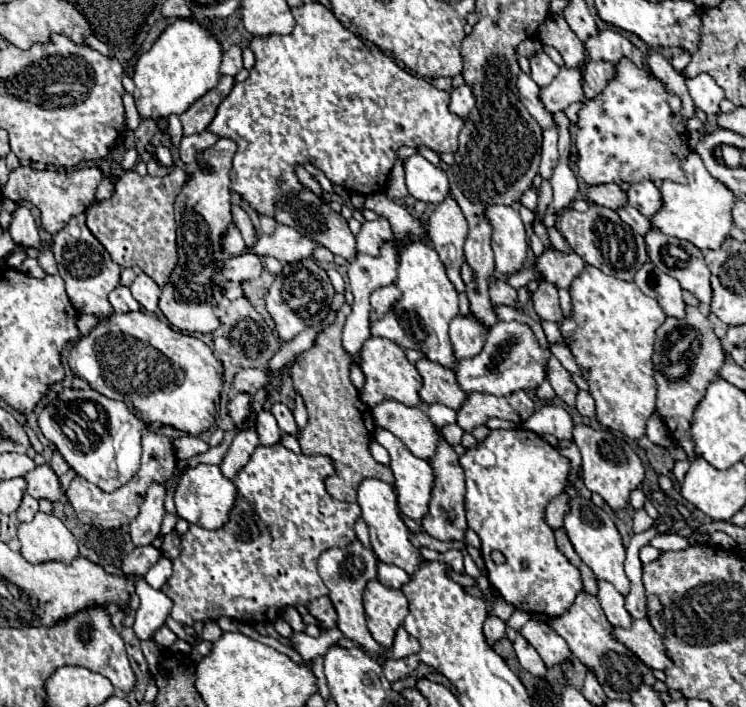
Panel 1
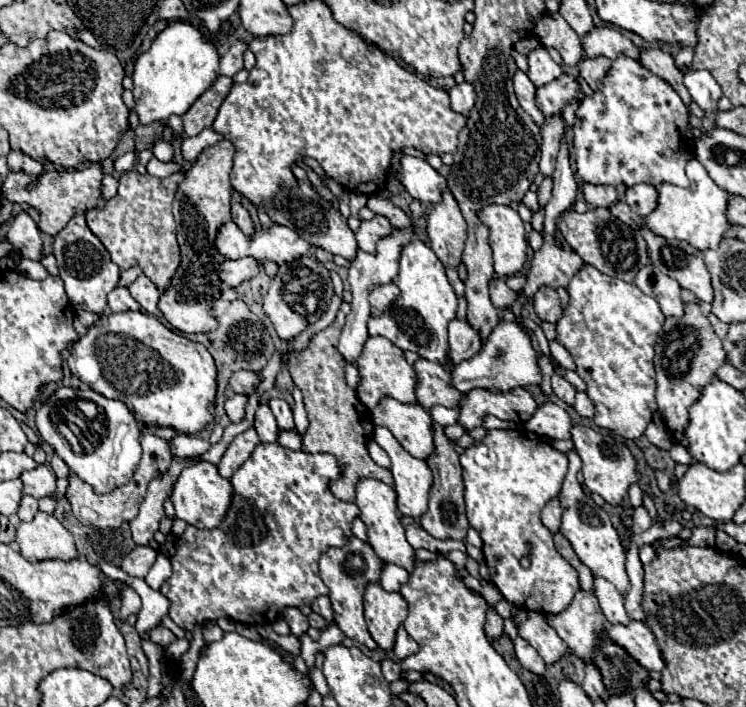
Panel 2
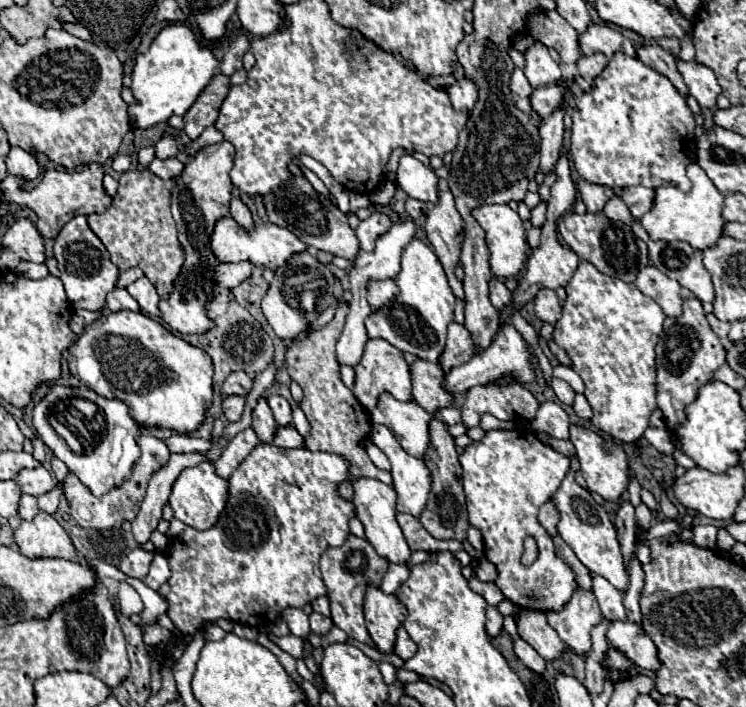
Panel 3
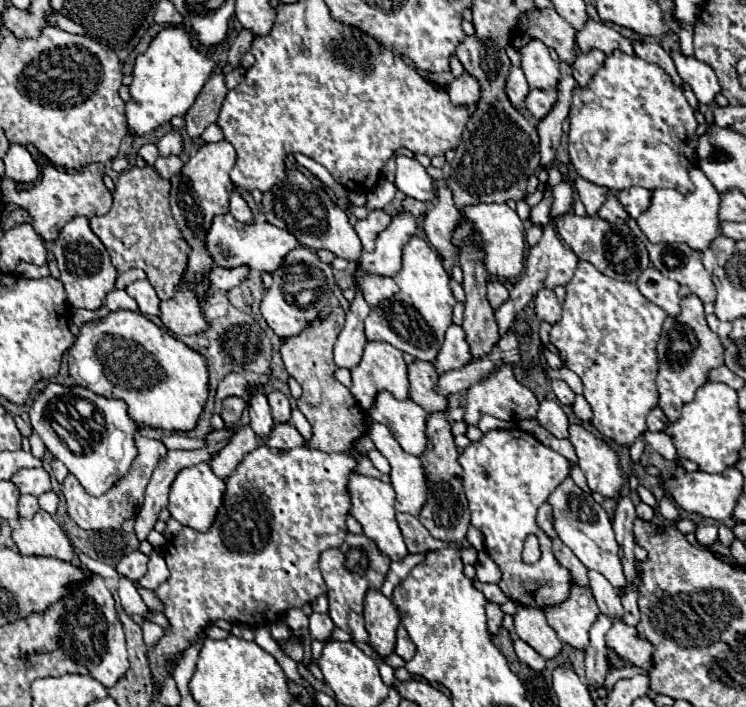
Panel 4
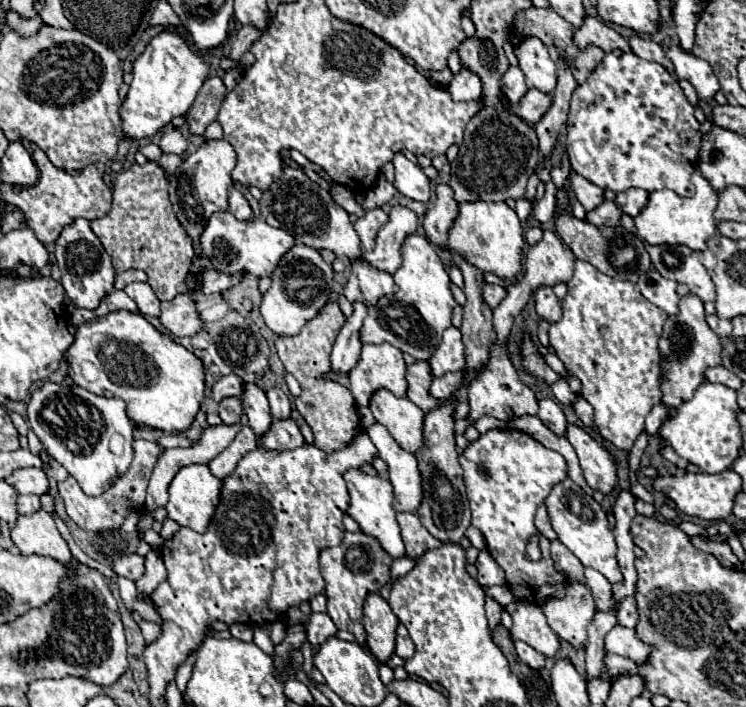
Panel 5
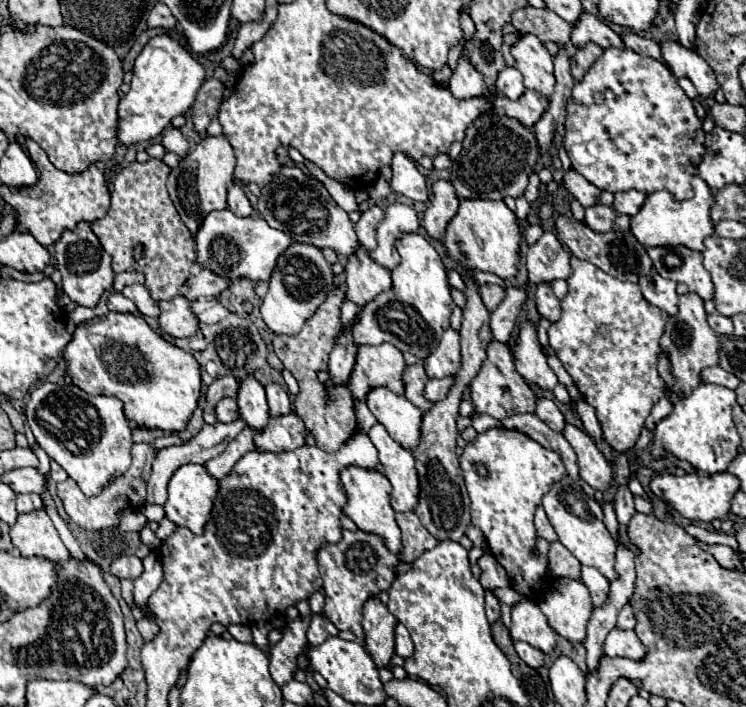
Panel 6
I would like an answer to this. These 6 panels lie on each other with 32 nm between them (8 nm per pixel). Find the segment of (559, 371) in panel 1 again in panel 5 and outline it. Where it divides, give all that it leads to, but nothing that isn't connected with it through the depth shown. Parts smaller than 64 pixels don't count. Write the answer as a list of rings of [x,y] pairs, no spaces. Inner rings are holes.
[[[556,380],[556,382],[552,384],[552,392],[554,392],[554,396],[556,396],[562,404],[574,404],[574,400],[576,400],[576,394],[570,390],[570,386],[566,384],[566,380]]]

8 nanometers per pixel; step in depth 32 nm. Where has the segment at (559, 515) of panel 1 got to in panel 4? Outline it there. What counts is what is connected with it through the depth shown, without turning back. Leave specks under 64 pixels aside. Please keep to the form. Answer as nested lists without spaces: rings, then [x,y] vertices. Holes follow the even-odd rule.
[[[542,504],[542,506],[538,508],[538,518],[536,518],[536,522],[538,522],[538,526],[540,526],[550,538],[556,536],[556,532],[554,532],[554,516],[552,516],[552,506],[550,506],[550,504]]]

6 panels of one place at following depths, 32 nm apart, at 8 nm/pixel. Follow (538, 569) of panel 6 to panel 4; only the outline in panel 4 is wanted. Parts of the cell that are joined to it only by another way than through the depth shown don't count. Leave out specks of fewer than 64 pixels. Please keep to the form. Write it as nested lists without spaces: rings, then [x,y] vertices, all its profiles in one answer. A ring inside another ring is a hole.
[[[490,430],[484,434],[482,440],[472,442],[462,456],[458,458],[460,466],[464,468],[462,482],[464,482],[464,492],[468,498],[468,510],[470,510],[470,524],[476,526],[484,534],[484,546],[488,556],[498,564],[502,570],[502,578],[498,586],[502,592],[512,598],[514,602],[522,606],[532,606],[532,608],[546,608],[546,606],[558,606],[570,596],[570,588],[574,586],[572,574],[568,568],[564,568],[552,554],[552,540],[544,534],[544,530],[536,524],[536,512],[538,506],[548,500],[548,496],[556,490],[556,486],[570,474],[570,462],[554,452],[552,448],[544,446],[538,442],[532,434],[524,430]],[[528,534],[536,534],[540,542],[540,560],[536,564],[524,564],[522,562],[522,546]]]

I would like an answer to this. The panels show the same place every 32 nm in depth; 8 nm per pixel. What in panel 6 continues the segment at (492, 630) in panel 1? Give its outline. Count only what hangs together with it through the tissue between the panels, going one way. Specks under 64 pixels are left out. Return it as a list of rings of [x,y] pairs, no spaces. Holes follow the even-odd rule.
[[[486,590],[486,618],[490,624],[494,624],[500,618],[500,602],[490,590]]]

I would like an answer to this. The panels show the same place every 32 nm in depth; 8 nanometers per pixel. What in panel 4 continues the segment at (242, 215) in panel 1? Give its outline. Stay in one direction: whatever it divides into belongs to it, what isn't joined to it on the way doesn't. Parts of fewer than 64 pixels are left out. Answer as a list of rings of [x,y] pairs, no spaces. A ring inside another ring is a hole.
[[[232,192],[230,196],[230,214],[242,224],[252,224],[252,212],[238,192]]]

